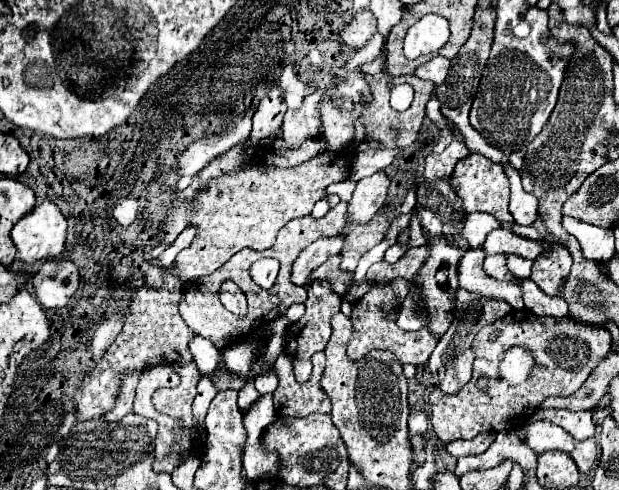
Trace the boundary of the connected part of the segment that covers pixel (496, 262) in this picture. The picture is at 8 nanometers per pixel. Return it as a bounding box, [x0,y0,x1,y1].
[483,255,515,281]

